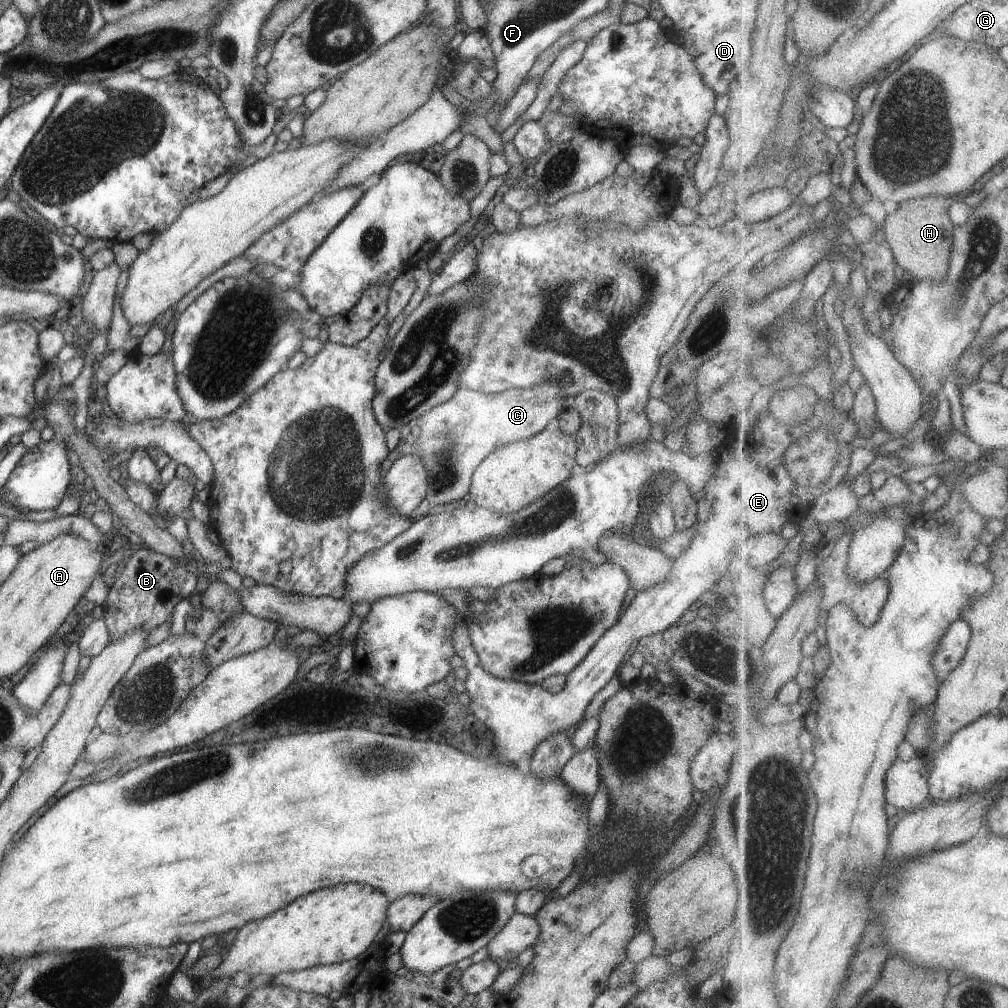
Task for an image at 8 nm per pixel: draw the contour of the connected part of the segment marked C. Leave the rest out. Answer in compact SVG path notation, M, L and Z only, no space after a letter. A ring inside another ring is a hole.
M541 382L531 389L508 389L498 394L486 394L460 387L456 394L427 410L422 416L411 420L401 429L401 437L395 448L402 455L418 455L426 465L429 474L427 499L431 507L437 504L451 504L469 493L475 468L502 445L518 442L544 430L563 408L570 406L568 397L558 383Z

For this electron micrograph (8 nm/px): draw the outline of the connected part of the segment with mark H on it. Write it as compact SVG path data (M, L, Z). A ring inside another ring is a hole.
M932 195L906 201L895 212L886 216L882 238L893 248L900 266L914 276L914 282L947 279L957 230L957 224L951 216L951 206L956 202L957 198L954 197Z

